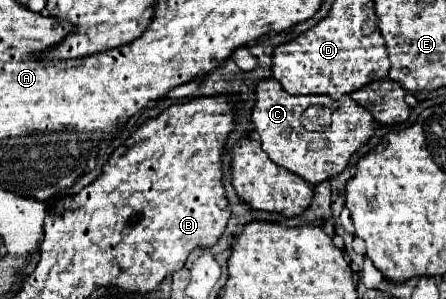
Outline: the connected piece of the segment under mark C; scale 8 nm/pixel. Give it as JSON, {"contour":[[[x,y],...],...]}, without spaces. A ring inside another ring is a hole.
{"contour":[[[275,78],[261,80],[257,84],[255,96],[257,102],[253,108],[253,124],[259,132],[263,150],[275,164],[287,168],[289,172],[295,172],[311,186],[341,174],[349,164],[353,152],[365,146],[375,134],[375,118],[371,116],[371,112],[367,112],[349,96],[343,96],[341,100],[333,100],[331,96],[291,96],[281,88],[281,84]],[[309,106],[331,108],[331,126],[321,132],[309,132],[305,128],[299,128],[299,118]]]}

